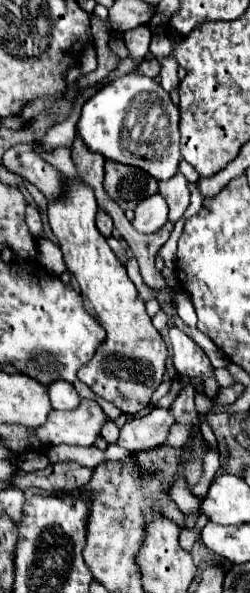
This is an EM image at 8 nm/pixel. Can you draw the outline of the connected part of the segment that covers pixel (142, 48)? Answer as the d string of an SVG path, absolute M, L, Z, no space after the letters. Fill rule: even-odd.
M138 26L138 28L132 28L124 34L124 42L130 50L130 56L140 60L148 54L148 46L150 46L150 40L152 40L152 32L150 28L146 26Z

